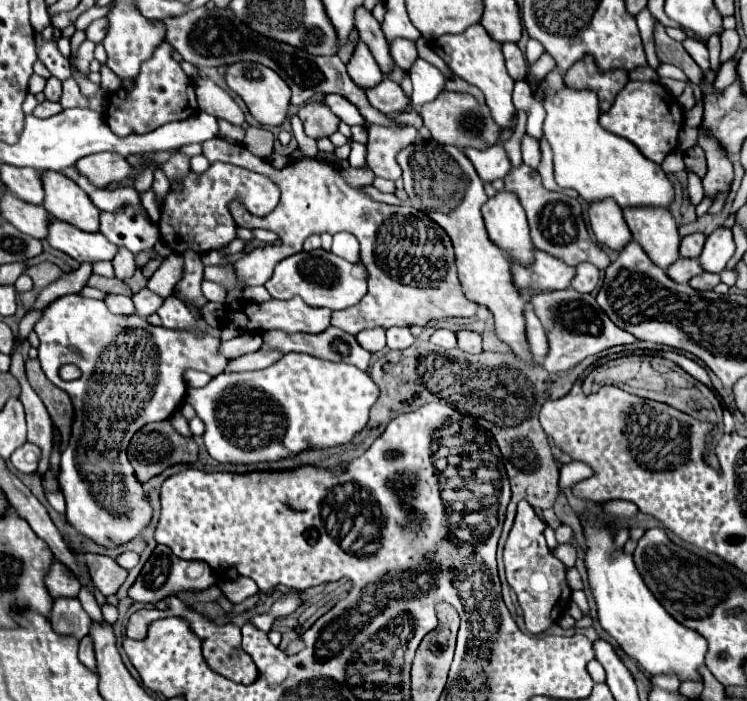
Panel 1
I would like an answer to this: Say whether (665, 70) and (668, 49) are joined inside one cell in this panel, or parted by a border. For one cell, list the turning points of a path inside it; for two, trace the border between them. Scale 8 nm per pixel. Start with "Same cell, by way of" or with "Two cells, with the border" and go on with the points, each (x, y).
Two cells, with the border (661, 64), (672, 64), (676, 67), (679, 67), (688, 76), (689, 80)

